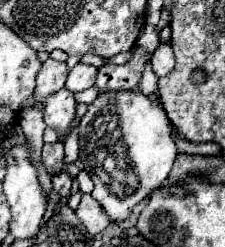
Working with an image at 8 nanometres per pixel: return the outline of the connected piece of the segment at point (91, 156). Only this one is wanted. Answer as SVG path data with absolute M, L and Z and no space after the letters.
M138 89L100 93L80 119L80 161L94 181L92 197L114 223L128 219L136 203L164 185L176 155L162 103L148 99Z

